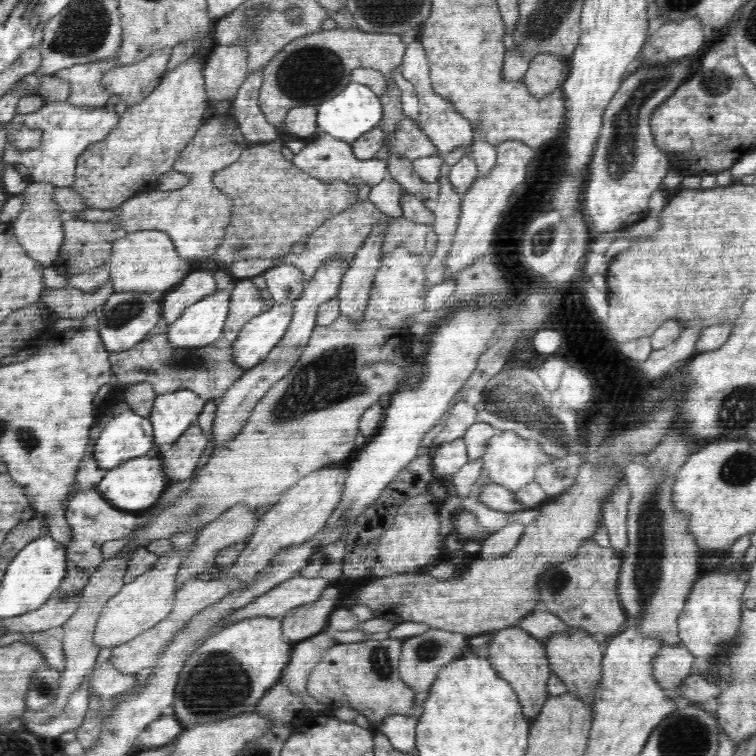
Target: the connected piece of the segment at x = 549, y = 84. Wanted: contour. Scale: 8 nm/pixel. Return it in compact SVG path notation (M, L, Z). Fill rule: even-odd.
M540 54L531 59L529 68L522 81L536 98L544 98L563 86L564 67L568 63L556 55Z

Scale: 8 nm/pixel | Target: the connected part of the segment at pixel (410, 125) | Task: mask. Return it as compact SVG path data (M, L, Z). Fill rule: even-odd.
M404 116L398 126L397 132L391 137L388 147L382 151L380 157L384 157L387 160L387 156L392 153L392 155L398 155L398 157L406 157L414 160L418 157L439 155L436 146L433 145L429 137L419 128L419 124L416 121L412 121L411 118Z

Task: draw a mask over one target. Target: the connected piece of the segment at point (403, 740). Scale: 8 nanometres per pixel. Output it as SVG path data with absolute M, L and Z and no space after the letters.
M392 715L384 717L379 726L373 727L374 731L382 733L389 738L392 746L399 752L416 754L416 717Z

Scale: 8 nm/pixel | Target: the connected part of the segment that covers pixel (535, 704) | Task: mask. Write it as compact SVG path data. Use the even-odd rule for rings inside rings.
M518 626L502 628L493 632L485 655L500 678L512 685L512 690L516 691L518 701L522 705L523 715L532 723L550 695L547 691L547 680L552 672L543 643Z

